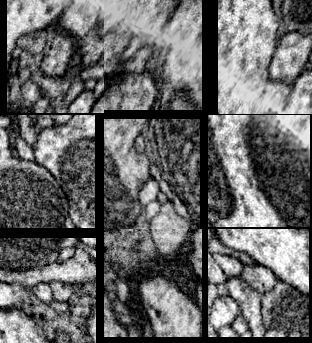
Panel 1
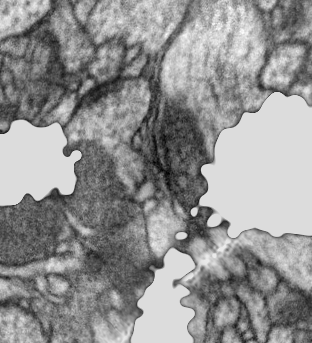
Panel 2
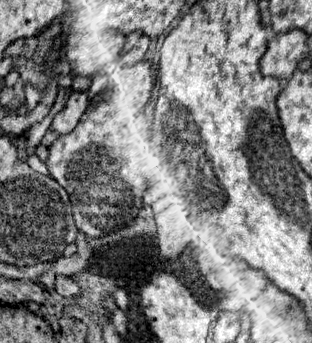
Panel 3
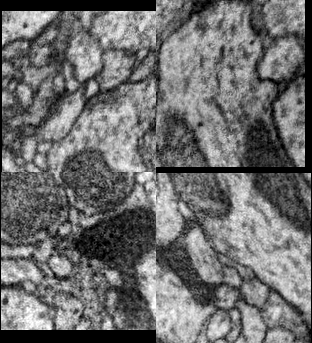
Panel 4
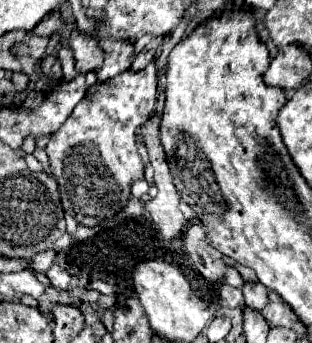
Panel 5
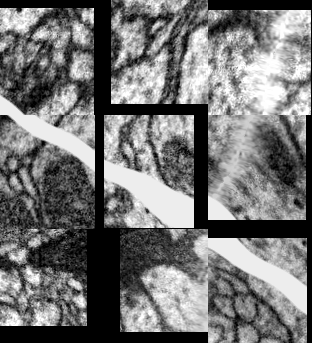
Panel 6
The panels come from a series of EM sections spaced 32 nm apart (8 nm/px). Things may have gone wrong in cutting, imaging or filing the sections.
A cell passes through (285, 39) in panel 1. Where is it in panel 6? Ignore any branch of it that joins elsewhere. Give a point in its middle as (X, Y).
(295, 64)

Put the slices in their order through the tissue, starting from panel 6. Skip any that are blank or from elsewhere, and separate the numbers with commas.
6, 5, 4, 3, 2, 1

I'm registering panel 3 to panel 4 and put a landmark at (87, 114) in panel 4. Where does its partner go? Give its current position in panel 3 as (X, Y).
(91, 110)

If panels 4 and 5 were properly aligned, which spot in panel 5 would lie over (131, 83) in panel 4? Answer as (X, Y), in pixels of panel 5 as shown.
(130, 72)

